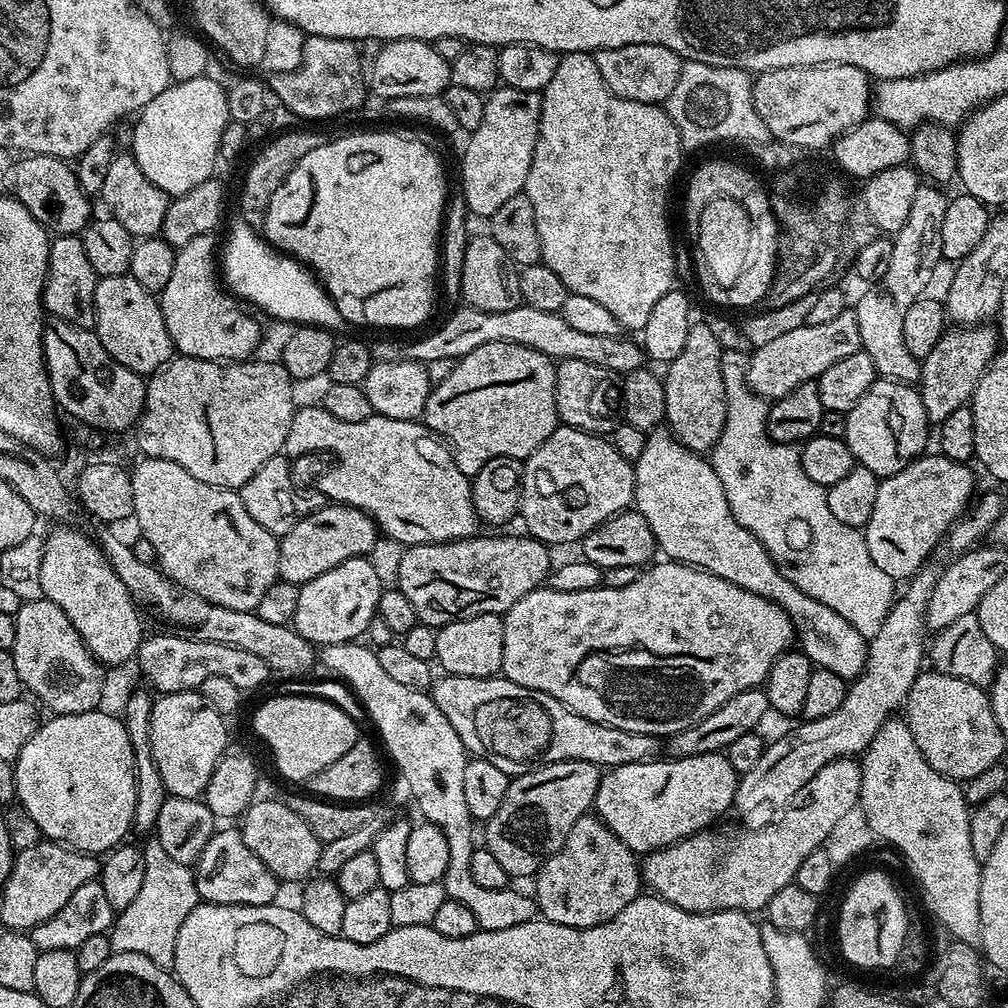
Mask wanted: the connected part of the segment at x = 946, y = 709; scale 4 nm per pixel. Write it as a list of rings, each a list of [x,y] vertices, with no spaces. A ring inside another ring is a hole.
[[[935,670],[921,671],[914,686],[910,686],[910,694],[902,705],[902,712],[905,712],[903,715],[910,734],[914,734],[914,742],[918,742],[918,750],[922,750],[926,762],[930,762],[930,766],[938,770],[938,774],[949,776],[957,782],[967,782],[1005,759],[1006,741],[1002,738],[1002,730],[998,730],[989,693],[962,678],[954,678]]]

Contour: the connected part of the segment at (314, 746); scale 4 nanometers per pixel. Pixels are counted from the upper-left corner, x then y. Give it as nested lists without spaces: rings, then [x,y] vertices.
[[[272,696],[256,708],[252,716],[256,736],[268,747],[276,768],[288,780],[306,782],[318,770],[326,770],[330,762],[338,762],[362,732],[356,720],[328,700],[316,696]]]

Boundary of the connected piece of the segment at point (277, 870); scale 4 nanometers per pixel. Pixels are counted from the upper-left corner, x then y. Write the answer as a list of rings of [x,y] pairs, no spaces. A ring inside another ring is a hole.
[[[283,799],[253,800],[239,821],[238,831],[246,846],[250,846],[250,850],[254,850],[258,858],[262,858],[266,870],[270,870],[270,874],[274,874],[277,880],[304,882],[316,872],[322,841],[314,834],[314,830],[310,830],[310,826],[306,826],[306,822],[302,822],[298,814],[294,814],[294,810],[290,810]]]

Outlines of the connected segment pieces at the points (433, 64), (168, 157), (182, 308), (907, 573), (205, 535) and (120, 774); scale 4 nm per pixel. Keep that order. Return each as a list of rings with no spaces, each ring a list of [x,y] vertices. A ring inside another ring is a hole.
[[[389,40],[372,60],[372,68],[367,69],[366,84],[376,96],[384,96],[385,101],[394,98],[422,98],[439,96],[452,83],[452,66],[442,58],[438,50],[427,40]]]
[[[205,74],[169,84],[154,102],[140,109],[135,117],[130,154],[142,166],[142,174],[169,198],[186,194],[202,182],[213,179],[218,165],[222,130],[229,124],[226,88]]]
[[[215,235],[199,236],[178,249],[170,282],[166,282],[166,286],[158,293],[160,309],[162,318],[166,322],[166,330],[172,339],[173,349],[179,355],[199,360],[243,362],[255,353],[252,351],[260,344],[260,324],[251,316],[253,313],[231,291],[226,290],[222,283],[218,275],[218,240],[216,244],[216,239]]]
[[[924,454],[913,460],[911,464],[898,470],[898,474],[881,479],[878,498],[874,501],[874,510],[870,513],[870,522],[862,529],[866,538],[866,550],[870,550],[874,566],[890,574],[890,578],[897,582],[907,581],[931,561],[928,559],[931,558],[932,551],[939,544],[941,547],[949,528],[968,511],[977,495],[976,476],[968,469],[969,465],[965,461],[951,460],[939,454],[928,455]]]
[[[144,456],[136,465],[131,465],[130,471],[134,486],[132,516],[140,527],[139,535],[154,546],[160,571],[177,589],[206,598],[206,602],[214,602],[230,610],[256,611],[258,602],[262,602],[262,594],[270,590],[280,575],[280,542],[277,536],[266,530],[266,526],[258,526],[258,522],[250,518],[246,506],[242,506],[239,491],[201,482],[194,478],[194,474],[182,470],[178,462],[170,462],[166,458]]]
[[[93,710],[82,714],[66,714],[65,716],[53,715],[52,720],[48,720],[39,725],[36,733],[22,746],[22,754],[14,761],[16,769],[16,800],[38,822],[38,830],[41,837],[54,840],[58,844],[67,844],[68,847],[76,849],[78,852],[91,852],[93,854],[104,854],[117,847],[125,839],[127,832],[133,831],[132,819],[134,818],[134,806],[136,805],[136,755],[132,749],[130,738],[126,734],[126,726],[119,715],[111,716],[108,712]]]

